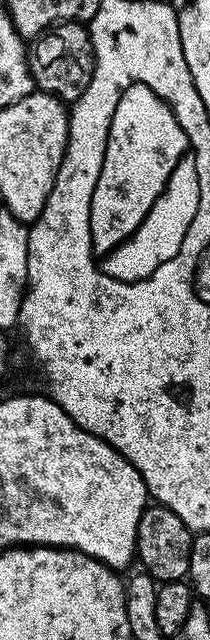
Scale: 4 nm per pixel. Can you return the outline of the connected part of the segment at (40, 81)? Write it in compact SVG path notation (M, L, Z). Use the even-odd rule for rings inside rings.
M61 21L59 25L51 25L35 38L30 49L30 68L32 70L32 84L39 92L49 93L60 98L65 103L74 103L90 87L92 72L96 66L96 56L92 50L92 37L87 28L78 21Z

